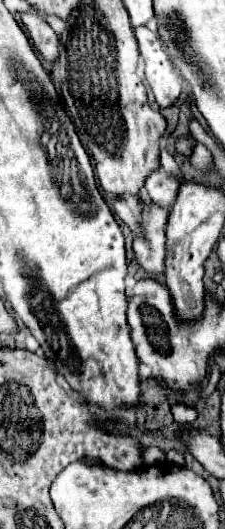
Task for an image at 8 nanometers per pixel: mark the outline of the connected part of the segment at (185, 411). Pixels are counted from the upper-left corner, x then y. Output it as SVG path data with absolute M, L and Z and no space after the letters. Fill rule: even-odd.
M183 403L173 405L171 411L173 411L173 417L175 417L175 421L177 421L179 425L189 425L189 423L193 423L195 417L197 417L197 411L195 411L193 407L189 407L189 405L183 405Z

